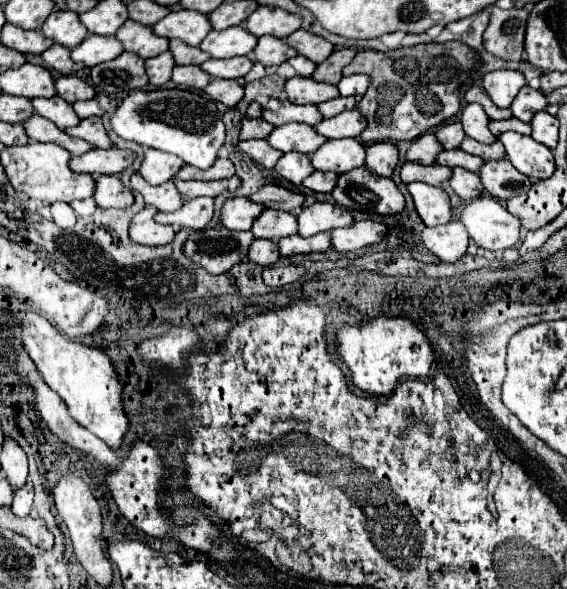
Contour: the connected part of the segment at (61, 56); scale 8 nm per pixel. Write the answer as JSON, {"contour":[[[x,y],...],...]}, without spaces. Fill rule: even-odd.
{"contour":[[[52,45],[50,49],[46,49],[42,55],[42,61],[46,63],[46,67],[56,69],[60,75],[74,75],[76,73],[76,65],[70,59],[70,49],[62,47],[62,45]]]}

